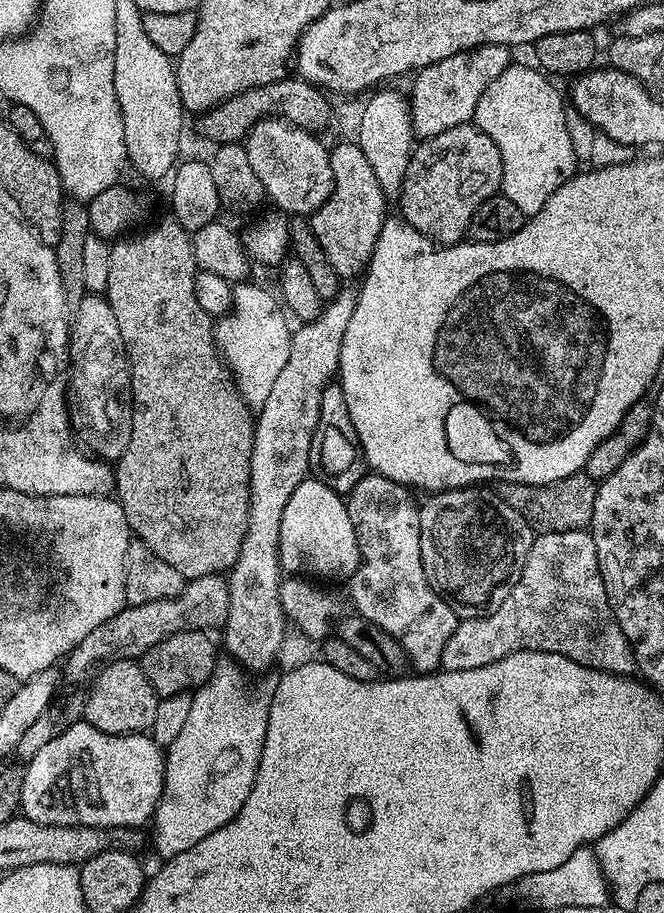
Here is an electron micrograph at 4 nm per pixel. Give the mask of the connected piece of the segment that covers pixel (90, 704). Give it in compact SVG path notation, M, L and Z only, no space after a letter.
M137 661L113 662L110 666L106 666L106 670L98 673L95 680L91 681L84 702L84 720L87 727L96 728L106 736L127 736L129 732L144 734L151 729L160 702L161 697L157 696L154 686L150 686L146 674L140 669Z

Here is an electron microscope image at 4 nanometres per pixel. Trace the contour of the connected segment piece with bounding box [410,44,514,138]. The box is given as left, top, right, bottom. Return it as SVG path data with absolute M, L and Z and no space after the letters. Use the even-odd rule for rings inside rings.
M483 44L419 69L414 76L412 96L410 92L413 133L427 138L469 123L475 117L478 98L482 98L486 86L490 86L490 82L494 82L494 78L513 63L514 56L508 52L511 51L506 44Z

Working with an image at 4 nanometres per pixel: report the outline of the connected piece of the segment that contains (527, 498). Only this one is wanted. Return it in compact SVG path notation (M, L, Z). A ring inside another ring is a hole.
M583 470L570 474L558 482L549 484L519 484L518 482L499 481L494 491L506 506L514 506L522 518L531 526L533 533L541 532L578 532L587 529L592 523L594 498L597 481L591 480Z

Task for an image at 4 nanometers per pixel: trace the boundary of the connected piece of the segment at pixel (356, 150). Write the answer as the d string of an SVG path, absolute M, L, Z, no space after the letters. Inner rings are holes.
M359 143L331 145L330 166L334 174L332 193L330 198L326 198L326 202L322 202L322 206L318 206L316 212L311 213L310 223L314 230L314 238L318 238L318 246L322 246L326 259L330 261L330 266L334 266L339 276L359 277L368 267L374 254L374 242L378 242L378 234L386 219L386 211L384 212L386 194L382 186L378 186L378 178L374 178L374 169L370 167L370 162L366 162L366 154L362 154Z

